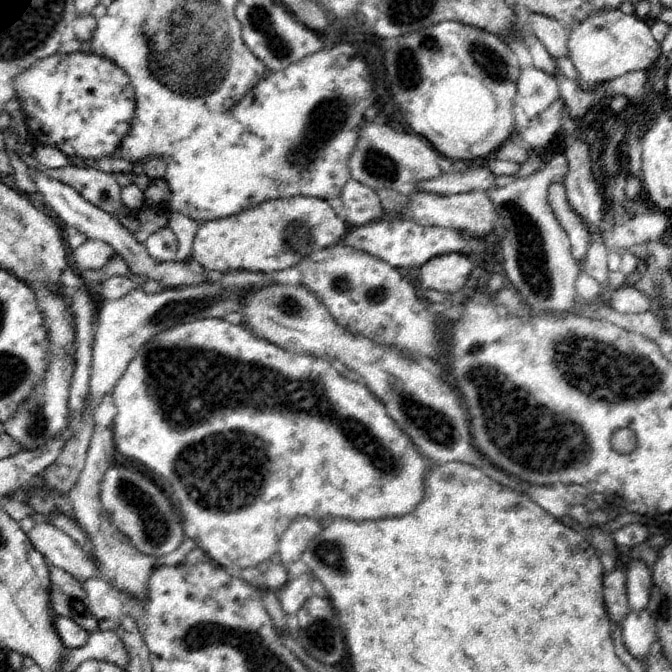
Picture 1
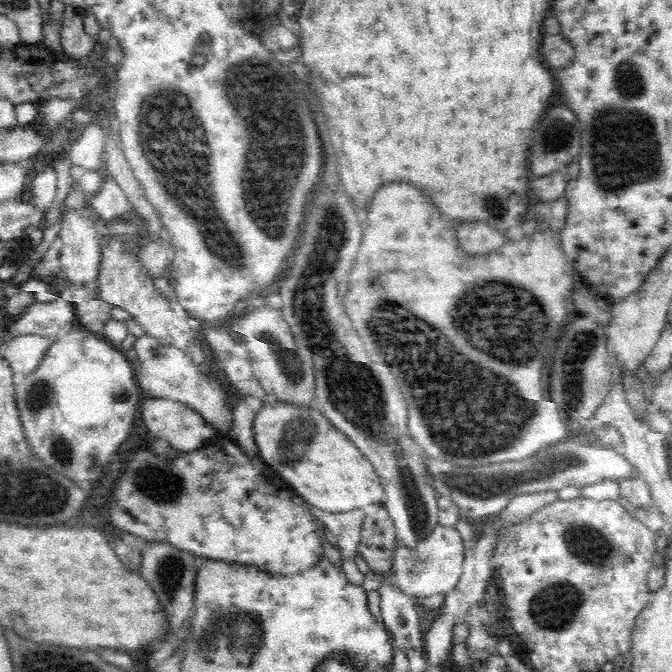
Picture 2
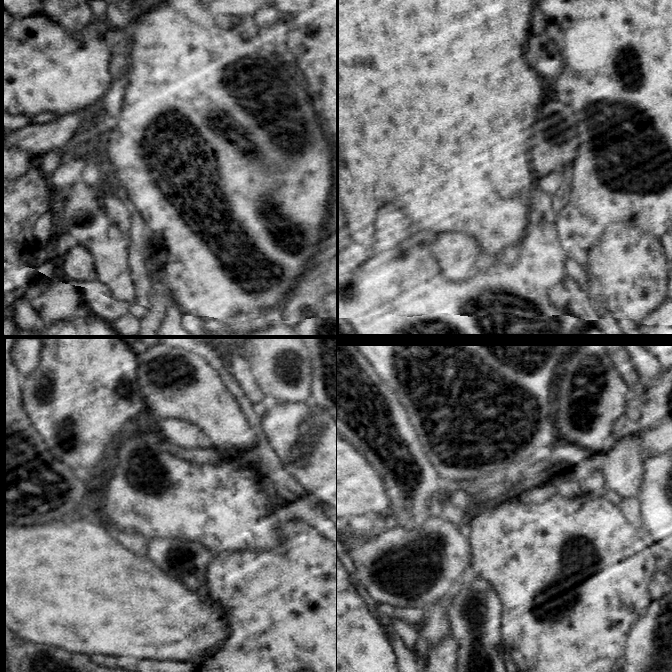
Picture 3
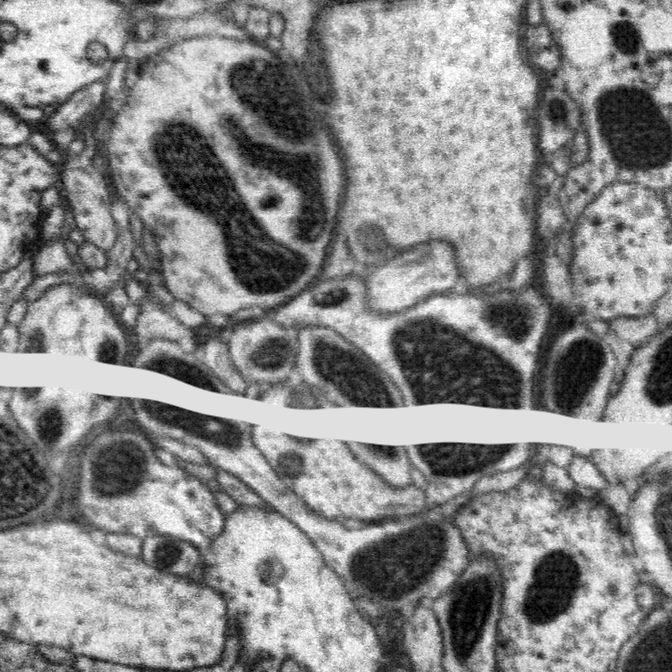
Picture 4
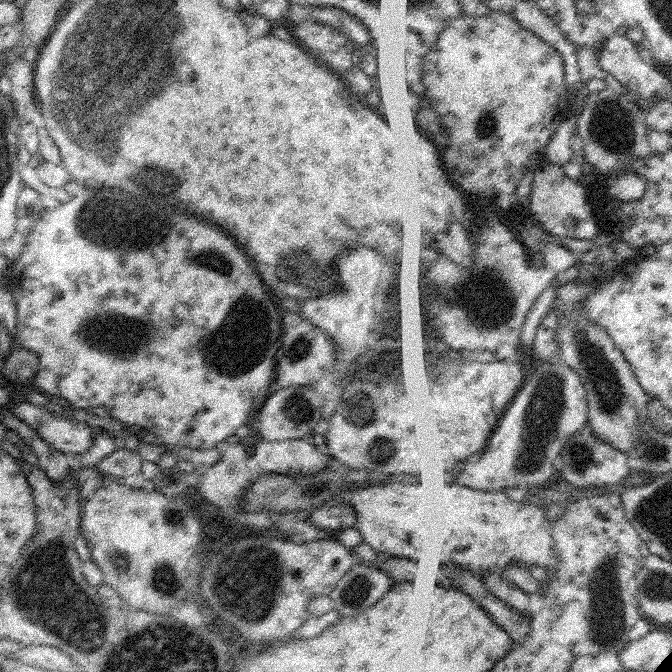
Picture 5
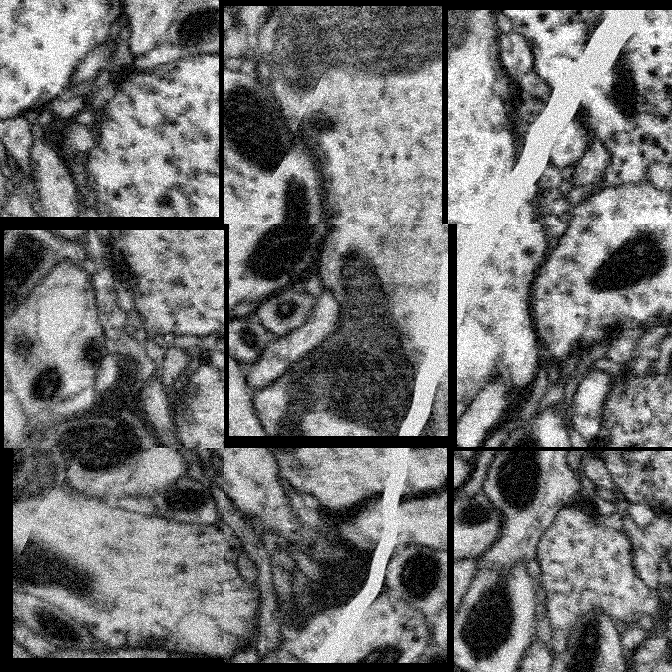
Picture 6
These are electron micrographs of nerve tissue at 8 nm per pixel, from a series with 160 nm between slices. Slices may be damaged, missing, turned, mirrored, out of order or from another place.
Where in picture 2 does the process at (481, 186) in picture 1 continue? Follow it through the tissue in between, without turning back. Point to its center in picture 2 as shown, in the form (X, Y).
(162, 372)

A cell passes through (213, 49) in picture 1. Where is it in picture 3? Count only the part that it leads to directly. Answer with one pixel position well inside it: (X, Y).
(299, 609)

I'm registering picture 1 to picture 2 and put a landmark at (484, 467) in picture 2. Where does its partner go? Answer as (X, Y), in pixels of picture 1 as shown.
(146, 352)

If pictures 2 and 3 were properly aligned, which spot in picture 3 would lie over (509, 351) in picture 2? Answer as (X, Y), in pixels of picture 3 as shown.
(526, 363)

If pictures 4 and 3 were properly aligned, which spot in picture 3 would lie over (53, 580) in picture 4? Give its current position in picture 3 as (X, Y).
(67, 578)

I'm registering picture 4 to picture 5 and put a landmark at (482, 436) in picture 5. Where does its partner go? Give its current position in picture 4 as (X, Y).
(360, 519)

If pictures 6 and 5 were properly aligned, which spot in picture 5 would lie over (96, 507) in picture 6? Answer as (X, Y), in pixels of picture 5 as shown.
(289, 651)

